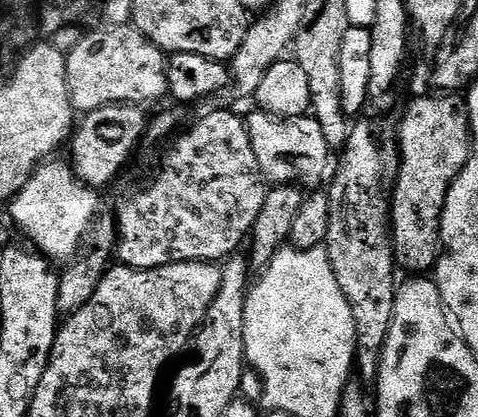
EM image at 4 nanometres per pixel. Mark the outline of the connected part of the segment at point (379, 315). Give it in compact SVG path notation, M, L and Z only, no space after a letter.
M357 120L351 126L348 141L344 144L338 157L336 174L333 175L326 189L330 203L330 231L326 248L330 267L334 267L334 279L338 279L338 287L342 287L342 295L346 295L346 303L350 303L354 315L355 370L358 372L361 382L372 383L380 376L380 360L384 354L386 339L390 335L398 288L398 280L396 281L395 277L395 273L398 273L398 266L396 251L392 243L390 220L390 186L395 182L400 159L395 144L380 146L380 141L376 138L375 127L368 121L359 121Z

